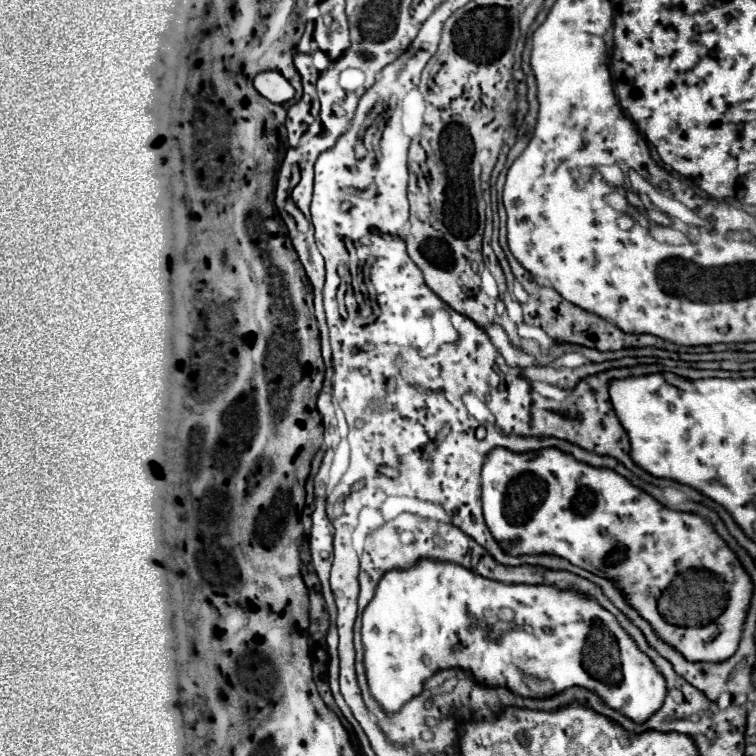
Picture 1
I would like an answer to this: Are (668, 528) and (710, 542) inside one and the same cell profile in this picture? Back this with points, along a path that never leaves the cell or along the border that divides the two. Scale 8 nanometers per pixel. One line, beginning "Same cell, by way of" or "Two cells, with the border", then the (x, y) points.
Same cell, by way of (691, 546)

